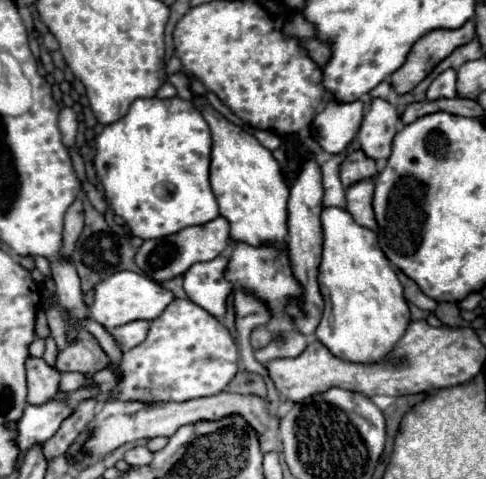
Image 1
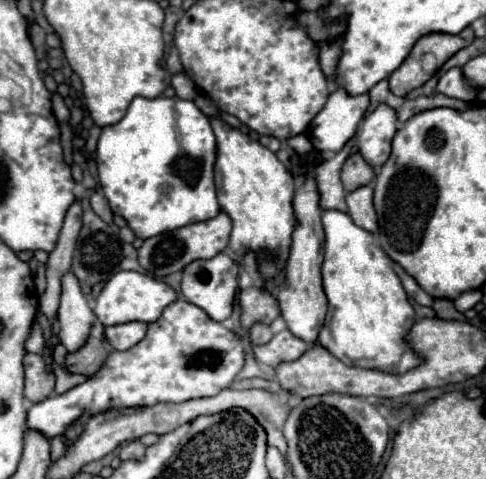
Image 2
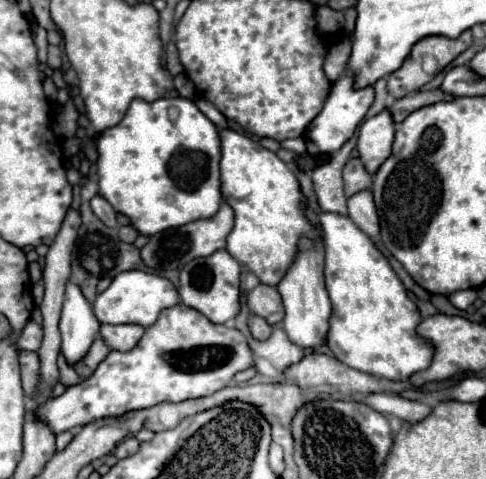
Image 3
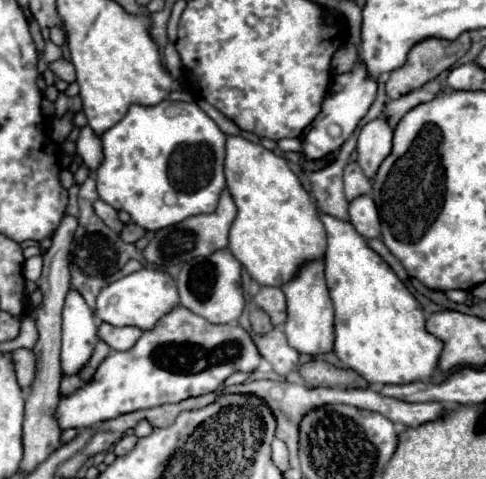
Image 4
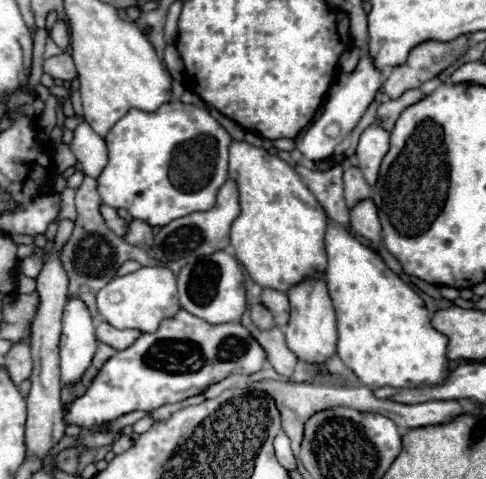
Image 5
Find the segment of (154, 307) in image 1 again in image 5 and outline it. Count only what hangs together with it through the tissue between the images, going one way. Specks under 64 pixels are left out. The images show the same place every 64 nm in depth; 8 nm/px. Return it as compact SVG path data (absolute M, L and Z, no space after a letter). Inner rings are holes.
M142 266L140 270L112 278L98 294L98 312L102 320L114 328L136 328L140 332L156 332L160 322L172 318L180 310L176 296L176 274L166 266Z

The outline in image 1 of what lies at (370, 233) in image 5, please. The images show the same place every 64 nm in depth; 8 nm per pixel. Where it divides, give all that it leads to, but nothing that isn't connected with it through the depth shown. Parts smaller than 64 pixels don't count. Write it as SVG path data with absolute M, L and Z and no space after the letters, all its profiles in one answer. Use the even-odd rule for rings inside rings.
M362 180L346 190L346 202L348 202L348 212L352 214L356 224L376 230L378 226L372 210L372 194L374 194L374 182Z

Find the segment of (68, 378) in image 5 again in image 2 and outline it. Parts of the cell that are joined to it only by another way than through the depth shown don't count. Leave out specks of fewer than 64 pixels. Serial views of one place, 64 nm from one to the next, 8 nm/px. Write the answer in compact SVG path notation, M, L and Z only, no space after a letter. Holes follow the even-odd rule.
M72 272L62 278L62 302L58 310L60 322L60 340L66 352L76 352L84 340L88 340L90 330L96 322L96 316L80 290L80 284Z

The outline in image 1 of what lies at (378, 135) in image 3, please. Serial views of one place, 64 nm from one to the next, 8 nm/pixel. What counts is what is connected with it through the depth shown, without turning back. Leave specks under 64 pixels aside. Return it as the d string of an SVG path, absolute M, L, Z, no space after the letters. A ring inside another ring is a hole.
M376 98L368 106L362 126L358 130L358 142L364 154L372 160L386 160L390 156L390 146L394 140L394 134L398 132L398 112L396 108L382 100Z

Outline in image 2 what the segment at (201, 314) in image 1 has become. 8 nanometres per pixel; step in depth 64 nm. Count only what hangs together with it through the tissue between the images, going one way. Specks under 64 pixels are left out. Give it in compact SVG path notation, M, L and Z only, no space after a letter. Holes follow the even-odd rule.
M176 300L148 326L140 344L126 352L110 352L100 372L90 376L86 382L60 396L48 396L34 404L28 412L26 428L40 430L44 436L54 438L64 434L66 428L72 426L72 420L80 420L84 412L94 416L116 408L154 406L158 402L186 402L192 398L216 396L232 384L242 366L242 340L220 322L214 322L204 310L186 300Z

